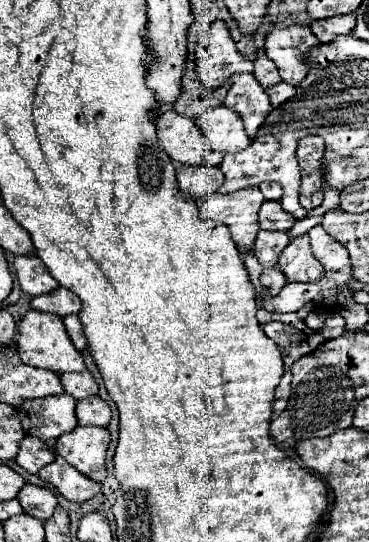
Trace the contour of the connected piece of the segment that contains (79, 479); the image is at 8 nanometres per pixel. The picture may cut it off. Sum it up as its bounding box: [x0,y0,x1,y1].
[39,452,101,502]

